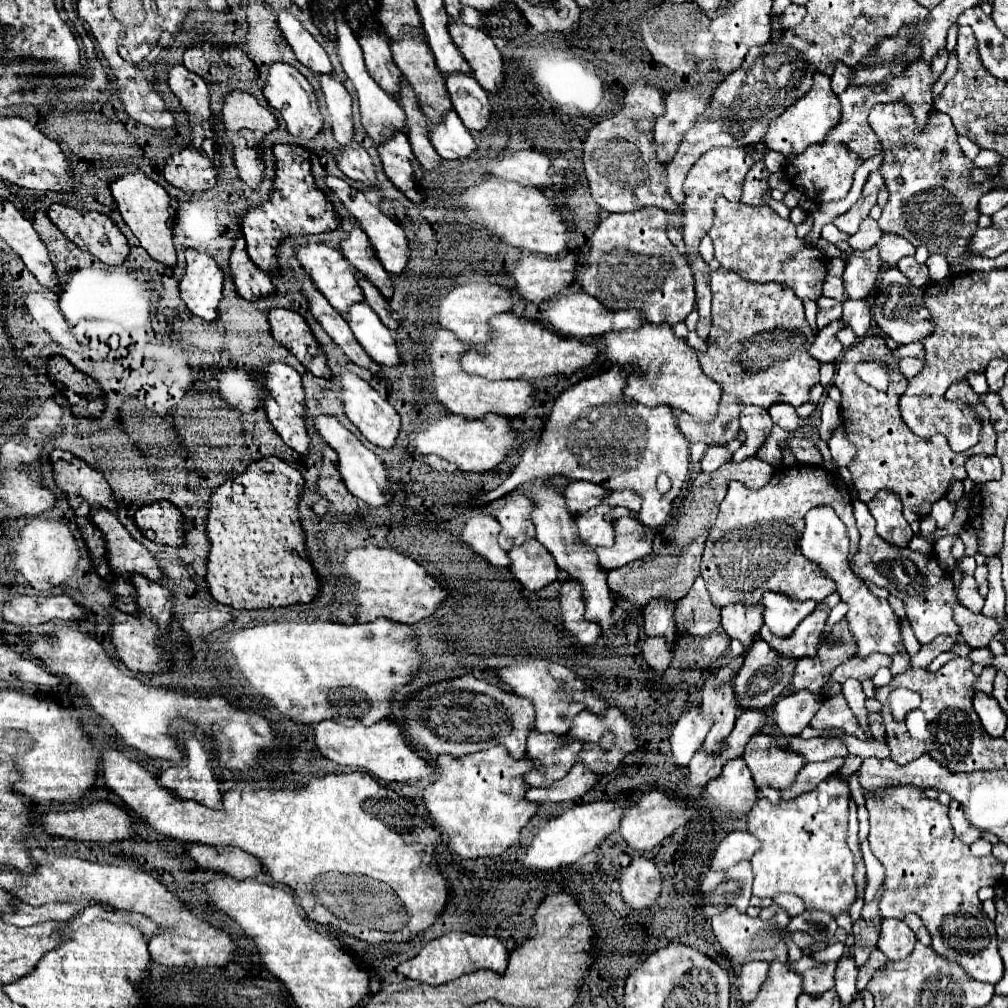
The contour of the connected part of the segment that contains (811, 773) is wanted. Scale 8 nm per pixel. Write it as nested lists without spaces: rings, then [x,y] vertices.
[[[832,758],[825,762],[806,763],[804,768],[796,774],[794,784],[781,791],[782,799],[790,800],[794,796],[800,796],[804,792],[814,790],[822,780],[826,780],[828,776],[832,776],[836,770],[839,770],[842,764],[844,764],[844,758]]]

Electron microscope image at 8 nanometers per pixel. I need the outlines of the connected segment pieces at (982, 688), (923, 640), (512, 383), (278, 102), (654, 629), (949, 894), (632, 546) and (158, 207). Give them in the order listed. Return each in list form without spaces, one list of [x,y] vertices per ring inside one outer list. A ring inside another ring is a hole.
[[[984,668],[982,674],[976,678],[974,682],[974,692],[984,692],[984,694],[992,694],[992,682],[996,676],[996,668]]]
[[[858,498],[854,500],[852,506],[854,506],[856,526],[860,532],[860,546],[858,546],[858,552],[850,556],[848,562],[856,578],[862,582],[872,582],[880,588],[886,588],[892,596],[900,598],[906,604],[908,620],[920,644],[928,644],[936,636],[956,638],[960,634],[960,626],[954,622],[954,616],[952,616],[956,608],[956,596],[954,596],[954,584],[950,574],[938,566],[934,556],[924,556],[924,554],[912,552],[910,548],[896,548],[880,540],[880,536],[876,536],[874,518],[868,512],[868,506]]]
[[[436,330],[434,340],[430,342],[430,364],[432,364],[432,382],[434,382],[434,398],[452,414],[462,416],[466,420],[482,418],[486,414],[500,414],[500,416],[522,416],[534,400],[534,392],[528,380],[486,380],[480,376],[466,374],[458,358],[466,350],[462,342],[458,342],[448,330]]]
[[[274,62],[270,66],[266,82],[264,82],[264,98],[270,102],[272,108],[276,108],[282,114],[282,118],[286,122],[286,128],[292,136],[312,138],[320,132],[322,116],[318,112],[318,102],[316,102],[316,96],[314,96],[314,88],[292,64]]]
[[[652,600],[644,608],[644,630],[650,638],[664,638],[668,644],[674,644],[676,640],[676,628],[674,628],[674,604],[664,600]]]
[[[898,784],[890,788],[880,788],[878,796],[868,794],[864,790],[864,796],[870,816],[870,834],[868,834],[870,850],[886,870],[884,892],[878,902],[880,916],[904,918],[908,912],[914,912],[928,928],[932,936],[932,948],[938,956],[960,964],[968,972],[968,976],[972,976],[978,982],[988,982],[988,984],[1000,982],[1004,968],[1002,968],[1002,958],[998,954],[996,930],[994,930],[994,922],[982,910],[982,902],[978,900],[978,890],[982,886],[1000,884],[1004,864],[994,860],[992,856],[986,858],[972,856],[970,848],[964,842],[956,840],[956,834],[950,826],[950,818],[946,812],[948,806],[940,804],[938,800],[926,798],[924,790],[918,790],[916,786]]]
[[[634,516],[616,518],[612,524],[614,524],[614,546],[594,550],[600,568],[606,570],[620,568],[652,552],[654,532],[642,526]]]
[[[142,170],[114,178],[110,182],[110,192],[116,200],[118,212],[122,214],[124,222],[134,232],[134,236],[140,240],[144,250],[154,260],[158,260],[166,266],[174,266],[176,264],[176,250],[172,244],[172,224],[170,222],[176,218],[176,210],[178,210],[176,198],[170,198],[170,194],[160,184],[150,180]]]

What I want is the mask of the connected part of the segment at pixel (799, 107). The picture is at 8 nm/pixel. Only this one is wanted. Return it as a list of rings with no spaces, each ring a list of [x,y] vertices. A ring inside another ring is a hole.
[[[816,72],[810,92],[804,98],[800,98],[798,102],[794,102],[790,108],[786,108],[782,116],[772,120],[772,124],[764,136],[764,144],[768,150],[780,152],[786,158],[796,156],[796,154],[804,152],[808,144],[820,144],[824,140],[824,136],[828,136],[830,128],[834,128],[838,124],[838,120],[840,120],[840,100],[830,88],[830,76]]]

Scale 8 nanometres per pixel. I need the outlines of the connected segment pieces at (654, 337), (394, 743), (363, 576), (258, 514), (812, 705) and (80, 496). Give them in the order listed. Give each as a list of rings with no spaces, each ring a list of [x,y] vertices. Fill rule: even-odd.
[[[642,324],[636,330],[606,332],[600,336],[604,344],[604,360],[608,366],[622,366],[628,370],[628,384],[624,396],[644,406],[666,404],[692,414],[698,422],[710,422],[716,416],[720,402],[720,386],[708,378],[698,360],[696,350],[688,348],[682,338],[676,338],[668,324]]]
[[[324,720],[312,726],[312,736],[324,758],[342,766],[354,766],[362,770],[366,768],[366,772],[384,782],[410,782],[432,772],[430,764],[424,762],[424,758],[406,744],[400,728],[390,720],[380,720],[372,726],[354,724],[350,728],[332,720]]]
[[[362,546],[346,550],[346,576],[354,586],[356,622],[372,622],[380,616],[398,624],[416,624],[430,616],[446,598],[446,590],[438,586],[426,570],[412,558],[398,554],[396,550]]]
[[[266,456],[212,490],[206,516],[210,542],[206,584],[216,602],[254,610],[310,602],[318,594],[318,580],[306,560],[304,532],[296,512],[302,486],[304,478],[294,466]]]
[[[800,690],[790,696],[782,696],[782,700],[774,706],[774,722],[780,734],[792,736],[800,734],[812,720],[812,716],[820,708],[820,696]]]
[[[52,450],[50,462],[54,480],[68,500],[88,500],[92,508],[104,506],[110,512],[116,510],[116,502],[112,498],[108,482],[84,460],[64,450]]]

